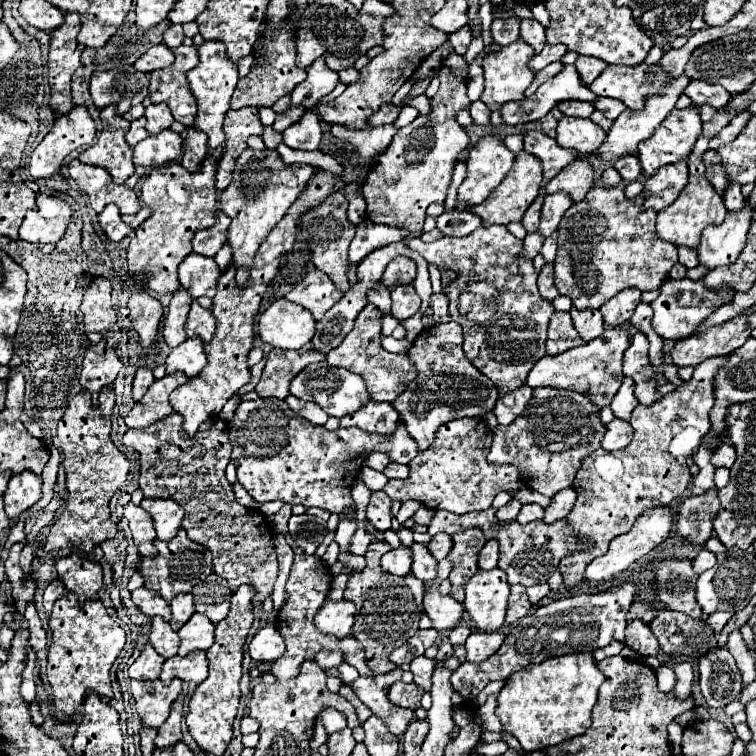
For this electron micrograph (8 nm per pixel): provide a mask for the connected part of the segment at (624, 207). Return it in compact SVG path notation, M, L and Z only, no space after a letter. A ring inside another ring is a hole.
M592 186L582 202L572 204L558 228L558 256L554 260L554 286L562 296L568 296L572 304L580 310L596 310L606 300L616 296L624 288L638 290L658 290L664 276L678 262L676 246L664 242L656 236L656 212L642 210L642 196L628 200L624 196L624 186Z

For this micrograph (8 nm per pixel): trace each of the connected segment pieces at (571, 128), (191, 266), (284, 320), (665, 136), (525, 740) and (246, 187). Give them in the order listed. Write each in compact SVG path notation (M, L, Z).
M568 118L558 120L556 142L562 148L576 150L578 154L594 154L606 140L606 132L590 118Z
M188 254L178 266L178 278L182 288L186 288L194 298L208 296L212 298L216 292L216 282L220 276L220 268L214 258L206 258L202 254Z
M284 298L272 302L258 318L258 336L272 348L302 348L314 336L312 314Z
M696 106L670 112L666 120L656 128L656 132L640 144L642 152L638 148L638 158L644 172L652 176L660 166L684 160L700 132L702 120Z
M566 654L566 656L556 656L556 658L548 658L542 664L534 664L528 668L522 668L518 672L514 672L504 688L498 694L498 706L496 706L496 716L502 722L504 732L512 734L524 752L534 752L534 750L546 750L550 746L562 744L574 736L580 736L582 732L586 732L586 728L590 728L590 714L592 708L596 704L598 698L598 688L606 678L602 676L602 672L596 668L596 662L592 658L592 654Z
M246 148L232 172L230 186L220 194L220 210L232 220L226 240L232 248L232 262L236 266L236 280L246 282L250 276L254 254L272 232L272 228L286 216L288 208L298 200L308 180L314 176L314 167L308 164L284 164L276 150Z

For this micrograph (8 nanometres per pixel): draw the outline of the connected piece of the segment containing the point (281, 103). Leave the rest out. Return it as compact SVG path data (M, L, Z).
M286 96L284 100L278 100L278 104L274 104L274 112L276 112L276 122L272 124L272 128L276 132L284 132L286 128L296 124L306 114L306 108L292 106L290 98Z

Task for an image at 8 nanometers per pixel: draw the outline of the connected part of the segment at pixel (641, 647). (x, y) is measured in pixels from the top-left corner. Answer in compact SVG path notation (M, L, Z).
M634 618L626 624L626 646L644 656L656 656L660 650L658 640L654 640L648 624L644 624L640 618Z

